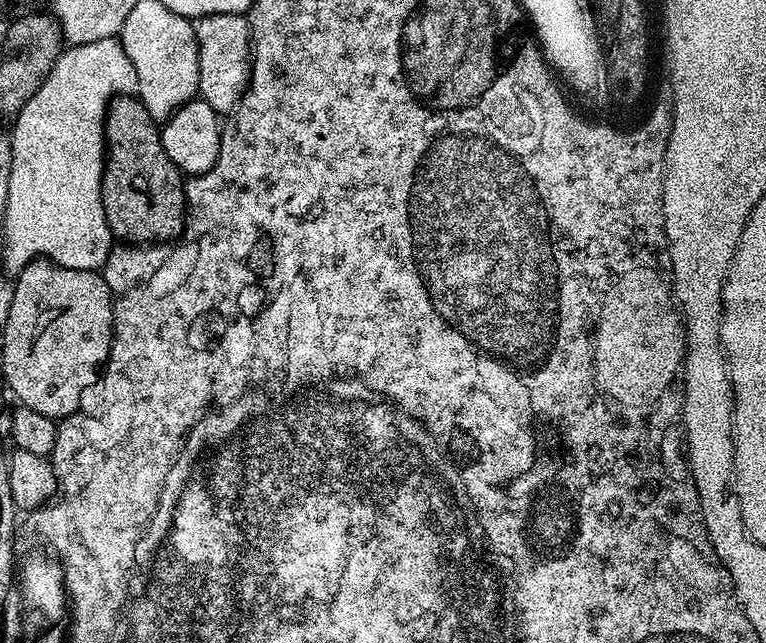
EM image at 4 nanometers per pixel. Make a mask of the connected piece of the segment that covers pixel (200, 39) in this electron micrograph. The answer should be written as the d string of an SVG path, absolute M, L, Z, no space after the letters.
M238 12L234 14L210 14L199 17L195 21L194 27L197 46L200 48L200 61L198 62L199 99L205 100L218 114L231 113L239 104L240 99L244 97L252 70L252 32L248 29L248 17Z

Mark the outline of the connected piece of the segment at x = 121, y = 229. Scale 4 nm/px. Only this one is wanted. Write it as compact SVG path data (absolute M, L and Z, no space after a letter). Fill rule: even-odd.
M135 95L118 96L108 105L104 121L106 159L100 201L113 237L121 241L137 245L172 242L184 230L186 180L179 166L170 162L162 146L160 129L161 125Z

